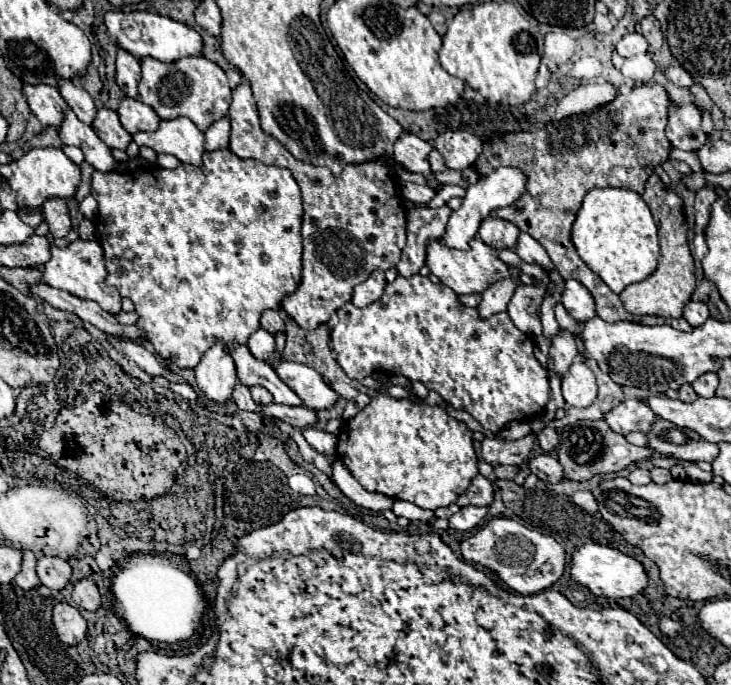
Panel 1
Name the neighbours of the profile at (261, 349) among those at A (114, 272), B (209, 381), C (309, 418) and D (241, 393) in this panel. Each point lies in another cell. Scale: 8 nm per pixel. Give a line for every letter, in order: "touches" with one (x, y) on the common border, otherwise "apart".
A: touches (252, 334)
B: apart
C: apart
D: apart

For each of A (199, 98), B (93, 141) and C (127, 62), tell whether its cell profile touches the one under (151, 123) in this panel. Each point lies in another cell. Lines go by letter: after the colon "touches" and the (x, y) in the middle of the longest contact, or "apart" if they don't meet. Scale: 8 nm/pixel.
A: touches (150, 107)
B: apart
C: touches (131, 97)

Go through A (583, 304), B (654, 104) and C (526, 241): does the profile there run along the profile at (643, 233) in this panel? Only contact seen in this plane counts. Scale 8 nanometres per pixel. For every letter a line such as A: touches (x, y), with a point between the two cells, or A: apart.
A: apart
B: touches (572, 226)
C: apart

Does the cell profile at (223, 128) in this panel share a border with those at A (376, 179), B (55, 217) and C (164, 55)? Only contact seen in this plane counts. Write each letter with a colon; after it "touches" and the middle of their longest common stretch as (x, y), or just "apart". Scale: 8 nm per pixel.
A: touches (230, 131)
B: apart
C: apart

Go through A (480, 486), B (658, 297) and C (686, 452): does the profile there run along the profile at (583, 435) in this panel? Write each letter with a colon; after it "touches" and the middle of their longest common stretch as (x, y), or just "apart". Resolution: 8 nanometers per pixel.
A: apart
B: apart
C: touches (650, 450)

